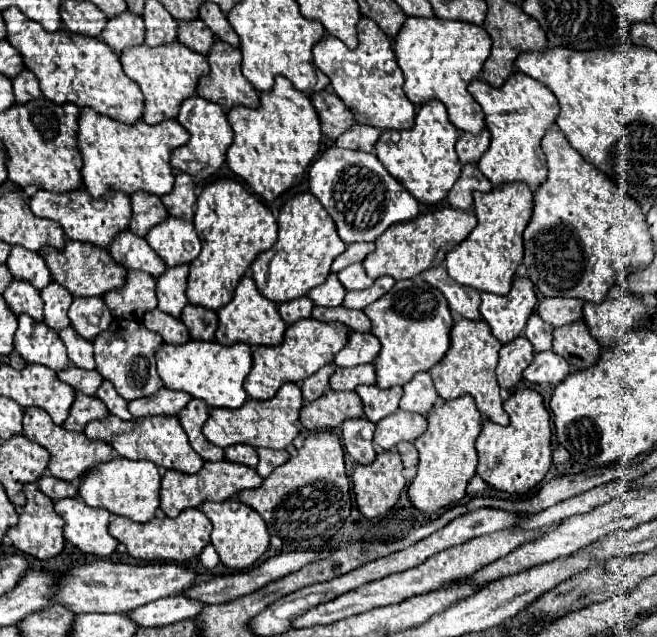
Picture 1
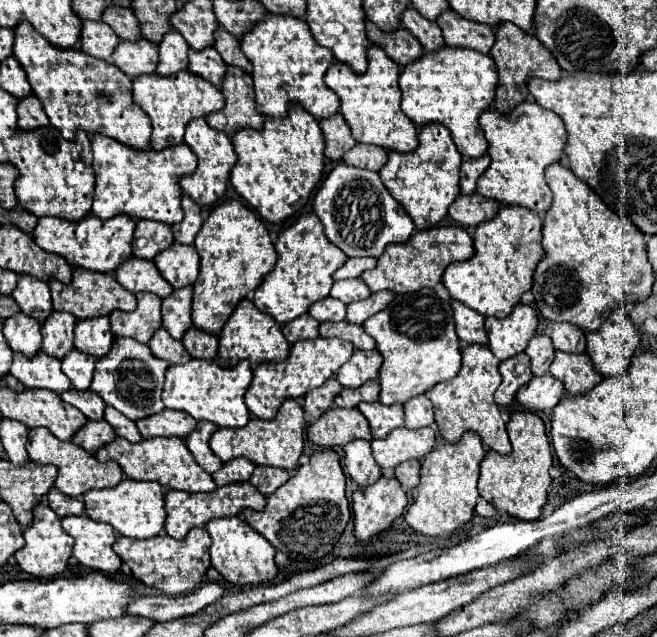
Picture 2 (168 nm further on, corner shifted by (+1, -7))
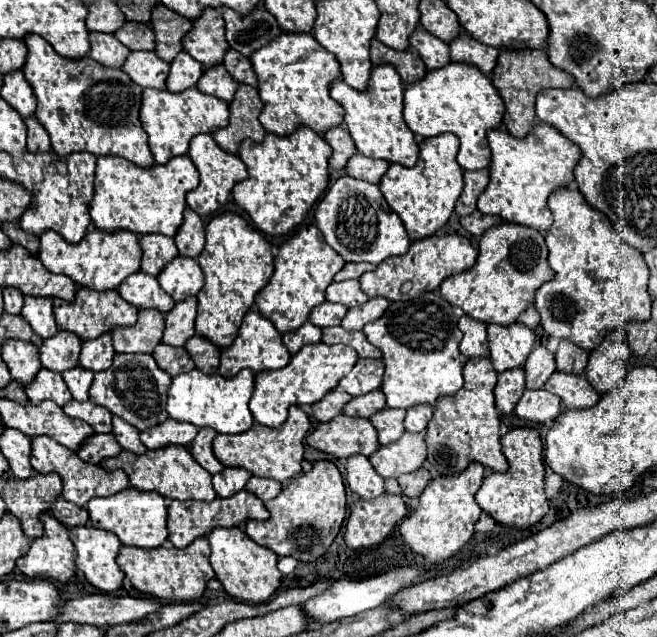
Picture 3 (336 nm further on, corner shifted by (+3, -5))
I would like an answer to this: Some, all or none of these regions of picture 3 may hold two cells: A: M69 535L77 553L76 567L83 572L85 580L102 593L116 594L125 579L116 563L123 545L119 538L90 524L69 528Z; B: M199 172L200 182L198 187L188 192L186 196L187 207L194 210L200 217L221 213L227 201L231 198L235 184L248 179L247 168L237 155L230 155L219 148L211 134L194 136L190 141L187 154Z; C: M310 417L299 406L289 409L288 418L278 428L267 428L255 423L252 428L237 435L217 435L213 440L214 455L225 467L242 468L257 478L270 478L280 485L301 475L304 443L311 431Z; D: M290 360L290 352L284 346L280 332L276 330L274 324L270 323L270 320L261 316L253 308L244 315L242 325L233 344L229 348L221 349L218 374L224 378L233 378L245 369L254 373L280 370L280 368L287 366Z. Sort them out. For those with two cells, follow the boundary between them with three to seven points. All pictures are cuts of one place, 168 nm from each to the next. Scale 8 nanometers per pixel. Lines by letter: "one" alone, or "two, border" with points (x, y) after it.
A: one
B: one
C: one
D: one

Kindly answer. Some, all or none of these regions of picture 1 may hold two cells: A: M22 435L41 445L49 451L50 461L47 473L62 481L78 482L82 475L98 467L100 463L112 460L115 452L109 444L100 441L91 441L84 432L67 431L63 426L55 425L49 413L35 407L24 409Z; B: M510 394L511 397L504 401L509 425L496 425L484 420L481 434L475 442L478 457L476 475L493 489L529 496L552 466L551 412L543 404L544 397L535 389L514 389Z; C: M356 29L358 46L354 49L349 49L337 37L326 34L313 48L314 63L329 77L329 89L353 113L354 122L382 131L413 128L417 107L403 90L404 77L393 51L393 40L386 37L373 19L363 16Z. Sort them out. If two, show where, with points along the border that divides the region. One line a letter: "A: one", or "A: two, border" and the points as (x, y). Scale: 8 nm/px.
A: one
B: one
C: one

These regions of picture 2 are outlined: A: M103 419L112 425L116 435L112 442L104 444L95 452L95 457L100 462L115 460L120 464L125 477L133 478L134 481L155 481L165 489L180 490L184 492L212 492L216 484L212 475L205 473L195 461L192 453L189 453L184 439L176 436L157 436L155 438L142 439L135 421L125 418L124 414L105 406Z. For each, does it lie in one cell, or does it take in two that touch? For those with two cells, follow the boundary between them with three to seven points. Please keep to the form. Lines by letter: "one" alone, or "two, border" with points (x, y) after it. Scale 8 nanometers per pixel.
A: two, border (117, 435), (125, 437), (130, 441), (142, 439)

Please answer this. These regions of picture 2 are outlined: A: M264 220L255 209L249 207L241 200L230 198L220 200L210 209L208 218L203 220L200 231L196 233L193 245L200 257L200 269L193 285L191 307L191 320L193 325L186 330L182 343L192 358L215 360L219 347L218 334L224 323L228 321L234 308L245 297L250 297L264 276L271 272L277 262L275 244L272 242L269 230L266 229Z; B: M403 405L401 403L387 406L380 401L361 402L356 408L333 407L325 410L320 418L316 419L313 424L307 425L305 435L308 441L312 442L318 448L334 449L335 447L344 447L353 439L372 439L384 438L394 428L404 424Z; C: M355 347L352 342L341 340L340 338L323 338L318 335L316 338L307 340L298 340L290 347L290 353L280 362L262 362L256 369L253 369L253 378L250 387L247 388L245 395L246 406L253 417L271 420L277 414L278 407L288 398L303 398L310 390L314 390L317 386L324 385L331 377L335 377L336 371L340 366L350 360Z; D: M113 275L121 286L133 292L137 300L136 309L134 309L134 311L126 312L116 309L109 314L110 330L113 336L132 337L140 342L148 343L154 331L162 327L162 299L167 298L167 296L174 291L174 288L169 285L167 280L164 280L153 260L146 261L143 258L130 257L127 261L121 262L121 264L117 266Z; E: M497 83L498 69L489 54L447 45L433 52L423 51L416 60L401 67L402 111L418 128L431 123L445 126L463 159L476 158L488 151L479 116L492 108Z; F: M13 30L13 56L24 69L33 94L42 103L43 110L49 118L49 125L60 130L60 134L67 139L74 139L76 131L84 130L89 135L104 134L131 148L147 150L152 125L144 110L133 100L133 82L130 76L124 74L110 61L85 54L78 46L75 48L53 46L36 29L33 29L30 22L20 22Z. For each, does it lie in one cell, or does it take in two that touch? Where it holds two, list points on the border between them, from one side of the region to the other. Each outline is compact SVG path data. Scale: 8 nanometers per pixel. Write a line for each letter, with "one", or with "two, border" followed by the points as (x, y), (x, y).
A: two, border (193, 325), (205, 331), (216, 335)
B: two, border (358, 407), (357, 409), (368, 422), (373, 438)
C: one
D: two, border (135, 295), (139, 291), (151, 291), (161, 299)
E: one
F: one

